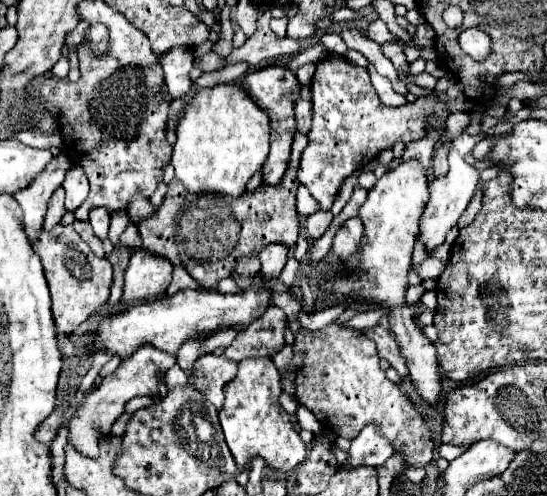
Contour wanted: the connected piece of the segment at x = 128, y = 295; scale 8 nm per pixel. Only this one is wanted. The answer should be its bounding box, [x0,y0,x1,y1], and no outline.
[124,248,172,302]

